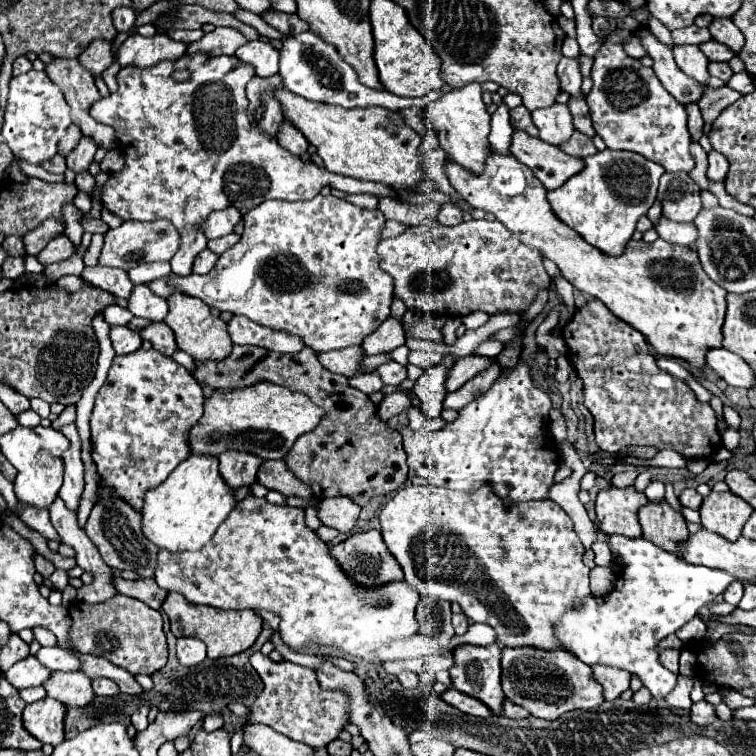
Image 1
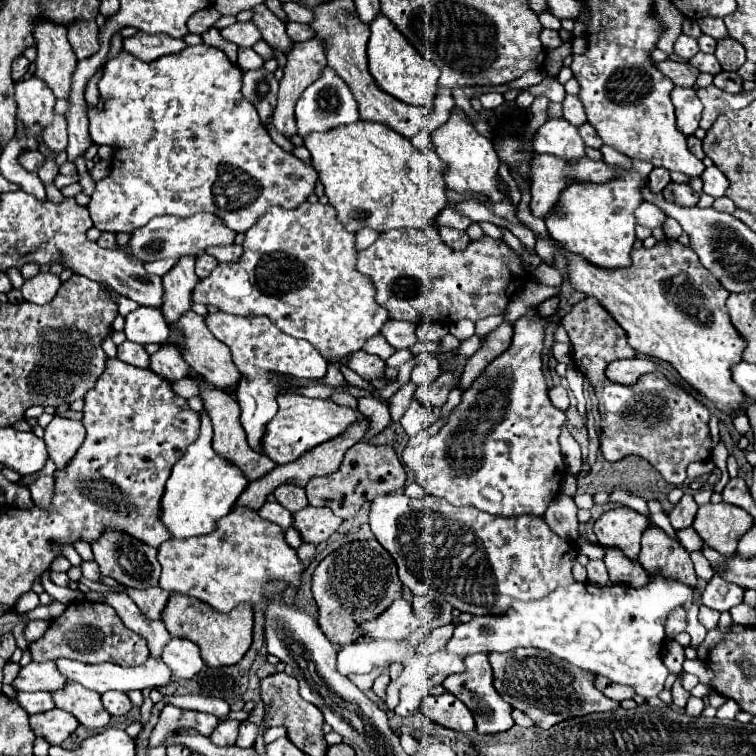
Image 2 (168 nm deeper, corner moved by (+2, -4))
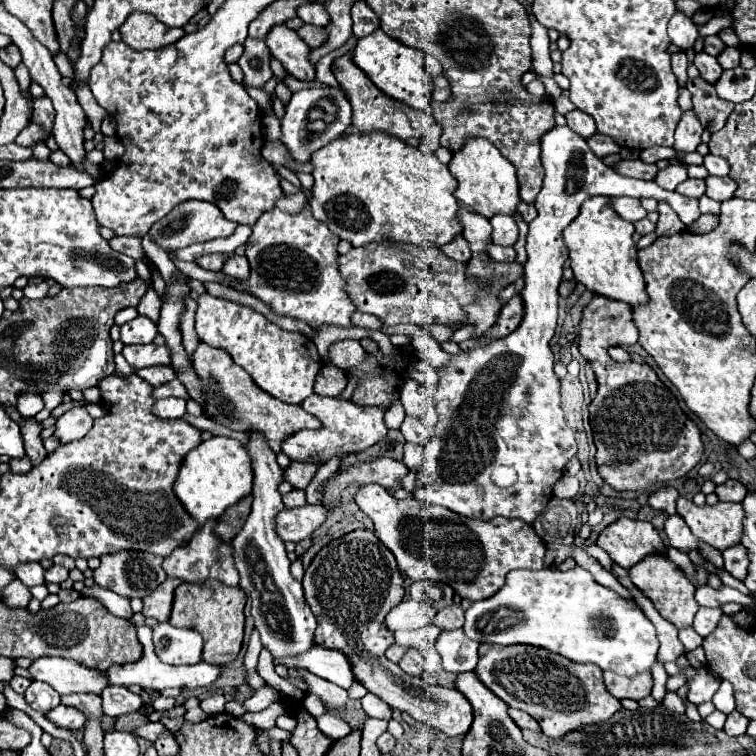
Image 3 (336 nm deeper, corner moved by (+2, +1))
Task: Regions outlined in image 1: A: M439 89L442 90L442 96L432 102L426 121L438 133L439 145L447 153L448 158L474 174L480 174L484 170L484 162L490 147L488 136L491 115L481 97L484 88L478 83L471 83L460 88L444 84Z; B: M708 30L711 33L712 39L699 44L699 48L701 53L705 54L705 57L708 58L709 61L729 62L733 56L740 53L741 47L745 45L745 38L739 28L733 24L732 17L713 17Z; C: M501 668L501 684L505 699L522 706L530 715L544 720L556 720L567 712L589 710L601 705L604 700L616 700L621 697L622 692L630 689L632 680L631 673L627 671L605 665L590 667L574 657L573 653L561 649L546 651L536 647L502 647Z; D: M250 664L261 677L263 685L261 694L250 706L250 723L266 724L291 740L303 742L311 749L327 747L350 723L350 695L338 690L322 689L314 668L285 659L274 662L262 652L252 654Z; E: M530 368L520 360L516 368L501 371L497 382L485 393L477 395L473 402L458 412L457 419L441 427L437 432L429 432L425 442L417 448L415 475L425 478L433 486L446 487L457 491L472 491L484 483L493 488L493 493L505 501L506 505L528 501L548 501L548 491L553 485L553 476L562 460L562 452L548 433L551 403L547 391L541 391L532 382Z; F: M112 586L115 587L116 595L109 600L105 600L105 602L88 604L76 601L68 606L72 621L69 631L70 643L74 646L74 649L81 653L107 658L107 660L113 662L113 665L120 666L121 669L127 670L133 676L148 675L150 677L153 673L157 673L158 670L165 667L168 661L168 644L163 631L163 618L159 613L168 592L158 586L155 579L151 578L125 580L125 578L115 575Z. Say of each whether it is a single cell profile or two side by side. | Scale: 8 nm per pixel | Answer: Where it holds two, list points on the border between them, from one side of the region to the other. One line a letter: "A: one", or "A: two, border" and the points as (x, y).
A: one
B: two, border (712, 39), (714, 38), (724, 44), (735, 54)
C: two, border (592, 667), (592, 675), (601, 686), (604, 699)
D: one
E: one
F: two, border (116, 593), (140, 599), (158, 610)

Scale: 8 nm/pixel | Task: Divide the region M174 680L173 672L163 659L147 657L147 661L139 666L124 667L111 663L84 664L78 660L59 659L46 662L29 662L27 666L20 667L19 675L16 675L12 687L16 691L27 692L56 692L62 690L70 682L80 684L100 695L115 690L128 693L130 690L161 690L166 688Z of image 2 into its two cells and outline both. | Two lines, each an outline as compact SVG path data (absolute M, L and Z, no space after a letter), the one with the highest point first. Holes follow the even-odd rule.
M153 655L147 657L147 661L139 666L124 667L111 663L84 664L78 660L59 659L56 660L60 673L70 682L80 684L93 692L100 695L115 690L118 692L128 693L130 690L161 690L166 688L174 680L173 672L163 659L154 658Z
M56 661L29 662L27 666L20 667L12 687L16 691L27 692L56 692L62 690L70 681L60 673Z

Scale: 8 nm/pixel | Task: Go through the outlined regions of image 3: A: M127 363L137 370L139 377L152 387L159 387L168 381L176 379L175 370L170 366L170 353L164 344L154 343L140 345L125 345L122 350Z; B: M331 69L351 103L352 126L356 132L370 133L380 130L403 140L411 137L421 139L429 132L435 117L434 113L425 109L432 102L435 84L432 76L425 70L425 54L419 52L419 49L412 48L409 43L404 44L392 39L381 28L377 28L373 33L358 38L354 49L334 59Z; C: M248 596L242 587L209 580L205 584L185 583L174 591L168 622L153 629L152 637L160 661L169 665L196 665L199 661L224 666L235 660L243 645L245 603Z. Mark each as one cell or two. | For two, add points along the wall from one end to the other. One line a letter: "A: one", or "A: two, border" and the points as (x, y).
A: two, border (169, 365), (154, 364), (137, 371)
B: two, border (354, 49), (352, 51), (353, 62), (376, 86), (392, 98), (424, 110)
C: two, border (167, 622), (175, 626), (190, 628), (200, 635), (203, 642), (202, 659)

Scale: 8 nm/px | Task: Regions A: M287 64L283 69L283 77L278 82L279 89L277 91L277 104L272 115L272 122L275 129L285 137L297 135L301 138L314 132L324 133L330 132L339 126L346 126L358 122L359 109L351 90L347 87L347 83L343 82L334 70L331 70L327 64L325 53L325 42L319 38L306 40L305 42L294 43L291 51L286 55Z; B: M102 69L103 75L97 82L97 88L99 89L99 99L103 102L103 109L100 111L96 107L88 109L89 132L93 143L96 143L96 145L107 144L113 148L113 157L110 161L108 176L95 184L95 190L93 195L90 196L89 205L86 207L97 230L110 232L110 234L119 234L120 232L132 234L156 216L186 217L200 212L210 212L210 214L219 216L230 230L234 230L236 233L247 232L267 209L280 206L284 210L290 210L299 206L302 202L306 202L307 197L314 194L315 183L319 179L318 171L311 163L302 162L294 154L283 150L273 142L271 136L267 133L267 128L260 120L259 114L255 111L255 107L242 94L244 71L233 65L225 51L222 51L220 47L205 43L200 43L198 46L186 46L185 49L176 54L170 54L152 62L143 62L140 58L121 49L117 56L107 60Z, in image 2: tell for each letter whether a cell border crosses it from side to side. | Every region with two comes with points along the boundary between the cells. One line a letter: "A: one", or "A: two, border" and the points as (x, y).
A: two, border (327, 64), (316, 80), (298, 96), (295, 102), (293, 116), (296, 133)
B: one

